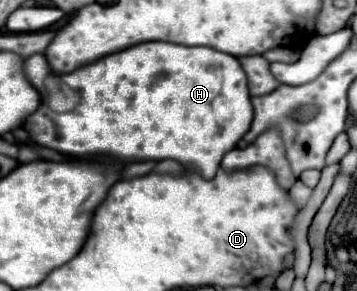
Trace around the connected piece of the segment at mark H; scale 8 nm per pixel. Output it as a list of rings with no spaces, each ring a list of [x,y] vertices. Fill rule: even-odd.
[[[162,41],[132,45],[130,49],[102,57],[70,75],[64,75],[66,85],[80,95],[78,105],[66,113],[54,113],[46,105],[46,77],[55,75],[44,72],[42,76],[47,65],[44,53],[24,60],[24,75],[40,92],[41,103],[32,115],[24,119],[22,129],[42,147],[78,159],[104,157],[124,163],[174,159],[196,169],[204,179],[212,179],[218,173],[220,161],[226,173],[260,165],[276,173],[278,185],[284,191],[288,191],[296,181],[276,129],[262,133],[244,149],[234,149],[250,129],[252,105],[246,75],[238,59],[228,53],[212,47],[188,47]]]

